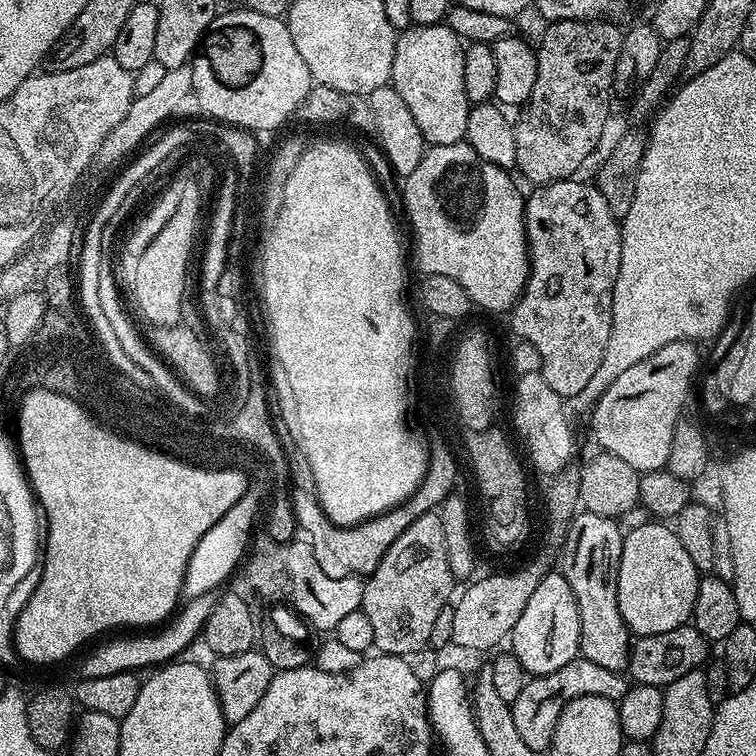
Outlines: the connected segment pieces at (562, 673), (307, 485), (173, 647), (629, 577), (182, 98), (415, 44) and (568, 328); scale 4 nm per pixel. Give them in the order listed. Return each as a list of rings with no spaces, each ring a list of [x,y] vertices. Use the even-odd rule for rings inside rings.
[[[577,658],[566,662],[562,670],[554,670],[554,674],[533,676],[526,686],[522,686],[522,694],[514,698],[512,714],[514,726],[518,735],[526,741],[526,746],[538,754],[547,753],[552,747],[554,726],[558,722],[560,712],[571,700],[579,696],[605,696],[611,700],[620,701],[627,694],[630,680],[624,672],[606,670],[602,666],[594,666],[594,662]]]
[[[436,440],[428,448],[428,468],[424,472],[424,481],[416,487],[414,494],[406,497],[401,504],[395,504],[393,508],[388,508],[377,516],[371,516],[360,524],[335,524],[320,506],[314,470],[310,470],[307,460],[297,460],[297,464],[295,461],[288,465],[292,509],[299,531],[312,545],[318,566],[322,566],[323,572],[330,574],[330,578],[367,578],[376,569],[378,562],[386,558],[386,550],[394,546],[394,542],[406,531],[406,526],[410,526],[410,522],[418,522],[422,514],[437,511],[441,502],[447,496],[453,495],[455,488],[452,487],[456,484],[456,456],[448,449],[446,441]]]
[[[216,592],[198,594],[183,601],[182,607],[153,636],[144,634],[128,634],[125,640],[105,639],[101,648],[96,648],[84,660],[84,673],[87,678],[102,678],[106,674],[122,674],[123,672],[139,673],[140,668],[155,669],[175,661],[192,643],[201,639],[206,618],[210,618],[210,610],[214,610],[218,596]]]
[[[649,522],[638,529],[625,531],[622,558],[618,566],[618,610],[622,610],[628,631],[639,637],[665,633],[689,623],[694,610],[694,598],[698,598],[701,575],[694,566],[694,558],[686,554],[686,546],[682,546],[675,531],[667,523]]]
[[[187,64],[182,67],[167,69],[161,83],[153,89],[153,92],[136,96],[133,99],[131,108],[127,111],[126,116],[122,118],[122,122],[118,122],[118,126],[103,139],[102,146],[96,151],[95,163],[98,166],[99,164],[112,166],[122,161],[126,154],[132,151],[132,153],[135,153],[143,145],[142,139],[160,124],[172,118],[197,115],[199,109],[200,104],[196,101],[193,90],[193,70],[191,65]]]
[[[444,22],[439,24],[412,24],[397,35],[390,84],[391,87],[398,90],[398,94],[402,94],[402,102],[406,102],[410,114],[414,114],[414,122],[418,122],[418,130],[422,130],[425,145],[450,146],[464,140],[466,118],[470,107],[466,98],[466,81],[462,79],[464,50],[465,45],[461,39]]]
[[[580,179],[542,184],[533,187],[532,193],[527,193],[524,229],[528,235],[528,281],[520,301],[510,313],[513,334],[538,350],[542,358],[539,372],[547,385],[563,398],[578,394],[578,390],[590,382],[602,362],[602,354],[606,354],[612,325],[614,282],[618,282],[618,270],[622,266],[621,221],[612,213],[595,183],[588,181],[587,184]]]

